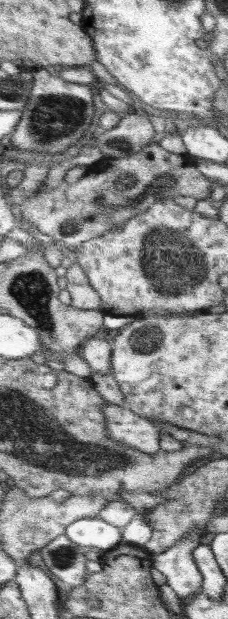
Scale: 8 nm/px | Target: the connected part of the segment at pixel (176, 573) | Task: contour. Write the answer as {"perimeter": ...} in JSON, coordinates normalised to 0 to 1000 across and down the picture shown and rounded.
{"perimeter":[[[838,856],[754,885],[667,897],[662,910],[728,932],[728,943],[785,968],[860,960],[890,939],[886,926],[842,901],[842,890],[882,877],[886,859]]]}

